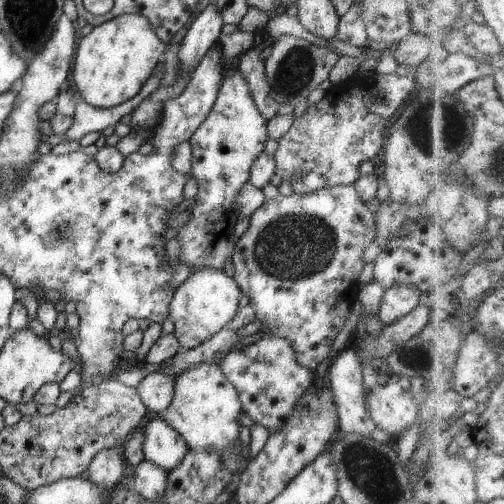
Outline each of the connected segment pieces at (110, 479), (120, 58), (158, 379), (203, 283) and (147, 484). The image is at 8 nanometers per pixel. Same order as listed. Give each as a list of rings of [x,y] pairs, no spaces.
[[[102,448],[91,460],[88,466],[88,478],[102,490],[110,490],[121,482],[124,472],[122,448]]]
[[[124,13],[98,26],[78,42],[72,80],[82,99],[96,108],[112,108],[132,100],[147,83],[166,45],[158,38],[151,22],[140,14]]]
[[[152,372],[137,384],[136,390],[149,411],[158,413],[172,402],[174,380],[175,377],[168,374]]]
[[[200,268],[175,290],[169,304],[169,318],[174,323],[174,336],[178,338],[181,351],[200,346],[227,326],[240,308],[241,288],[233,277],[216,268]]]
[[[146,458],[135,465],[134,489],[144,500],[158,502],[168,488],[168,471]]]

